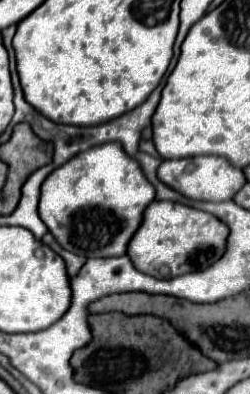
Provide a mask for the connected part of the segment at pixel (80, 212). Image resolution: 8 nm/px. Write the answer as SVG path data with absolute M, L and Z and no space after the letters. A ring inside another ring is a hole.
M103 143L75 155L45 179L39 215L67 251L83 257L119 257L127 253L143 211L153 199L155 189L145 179L141 165L125 155L121 143Z

